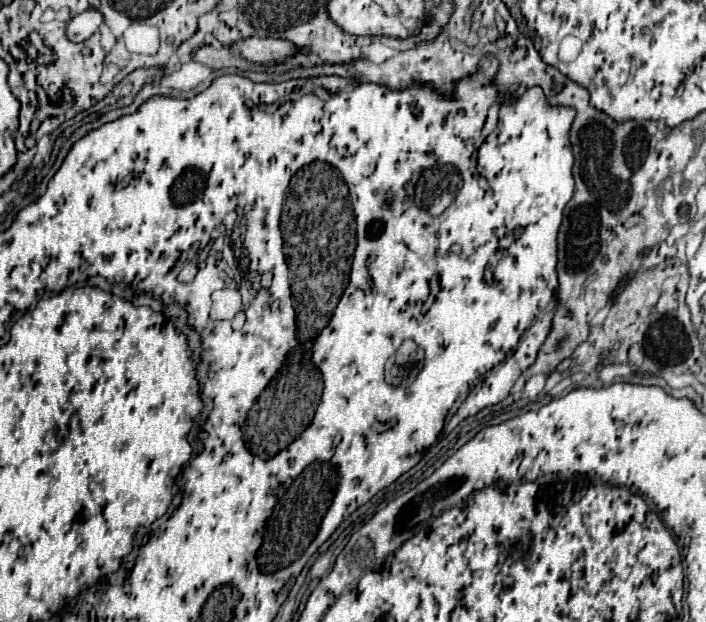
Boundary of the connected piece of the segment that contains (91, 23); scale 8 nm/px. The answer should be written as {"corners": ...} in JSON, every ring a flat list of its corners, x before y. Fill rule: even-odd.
{"corners":[[95,10,81,12,81,14,77,14,75,18,71,18,67,22,67,28,65,28,67,40,71,40,71,42,83,42,89,36,93,36,99,30,101,24,103,24,103,16,99,12,95,12]]}

